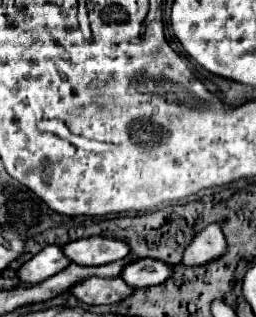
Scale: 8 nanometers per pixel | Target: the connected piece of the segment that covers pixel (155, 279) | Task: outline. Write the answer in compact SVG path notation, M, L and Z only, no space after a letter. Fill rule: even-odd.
M139 259L135 261L135 265L127 265L127 269L123 269L123 281L137 289L161 285L171 277L173 267L159 259Z

